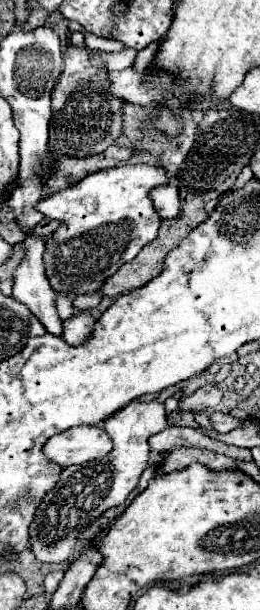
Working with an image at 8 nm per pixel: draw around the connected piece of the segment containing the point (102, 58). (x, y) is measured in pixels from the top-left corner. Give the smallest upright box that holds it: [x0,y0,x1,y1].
[91,48,137,70]

